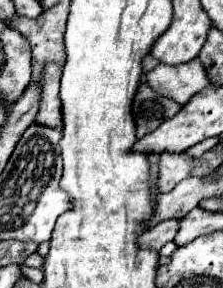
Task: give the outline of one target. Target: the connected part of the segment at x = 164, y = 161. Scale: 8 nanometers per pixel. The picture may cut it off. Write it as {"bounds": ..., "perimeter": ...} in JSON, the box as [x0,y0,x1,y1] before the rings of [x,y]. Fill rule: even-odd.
{"bounds":[159,152,197,192],"perimeter":[[[161,152],[159,160],[159,192],[171,192],[177,182],[191,174],[197,158],[187,152]]]}

